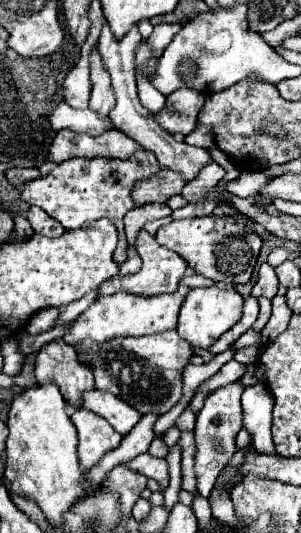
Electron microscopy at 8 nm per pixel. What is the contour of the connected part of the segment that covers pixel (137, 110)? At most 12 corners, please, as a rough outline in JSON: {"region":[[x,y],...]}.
{"region":[[105,26],[99,54],[111,76],[117,128],[151,150],[161,168],[193,180],[205,148],[175,142],[137,98],[137,26],[117,42]]}

